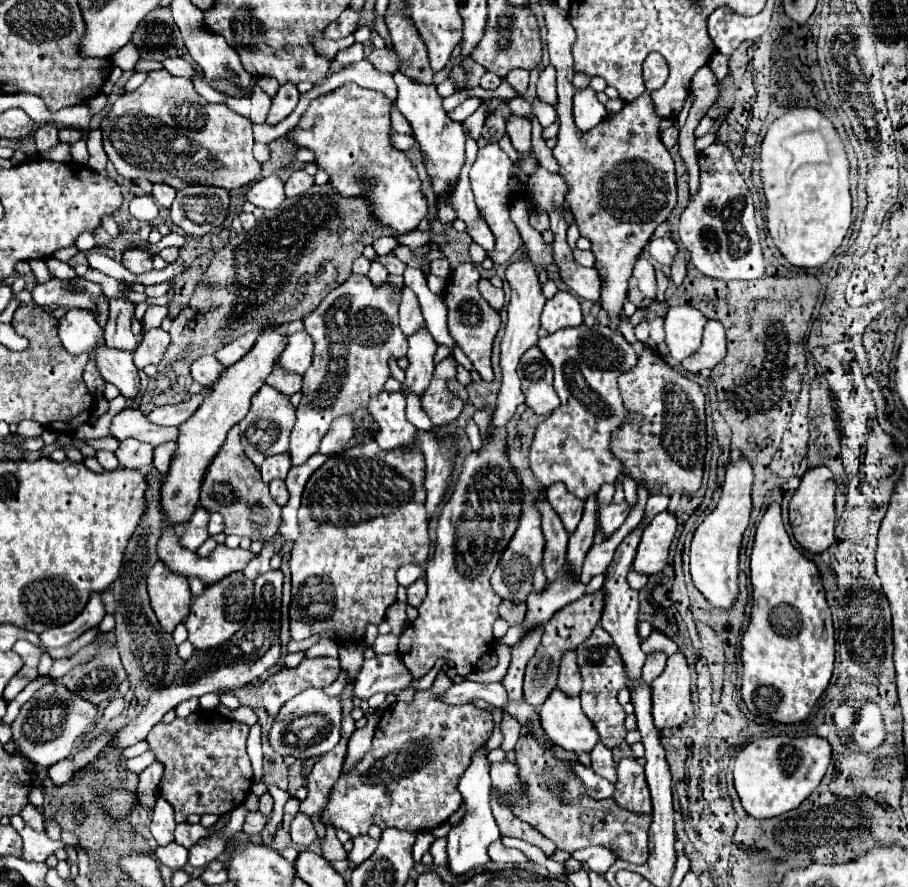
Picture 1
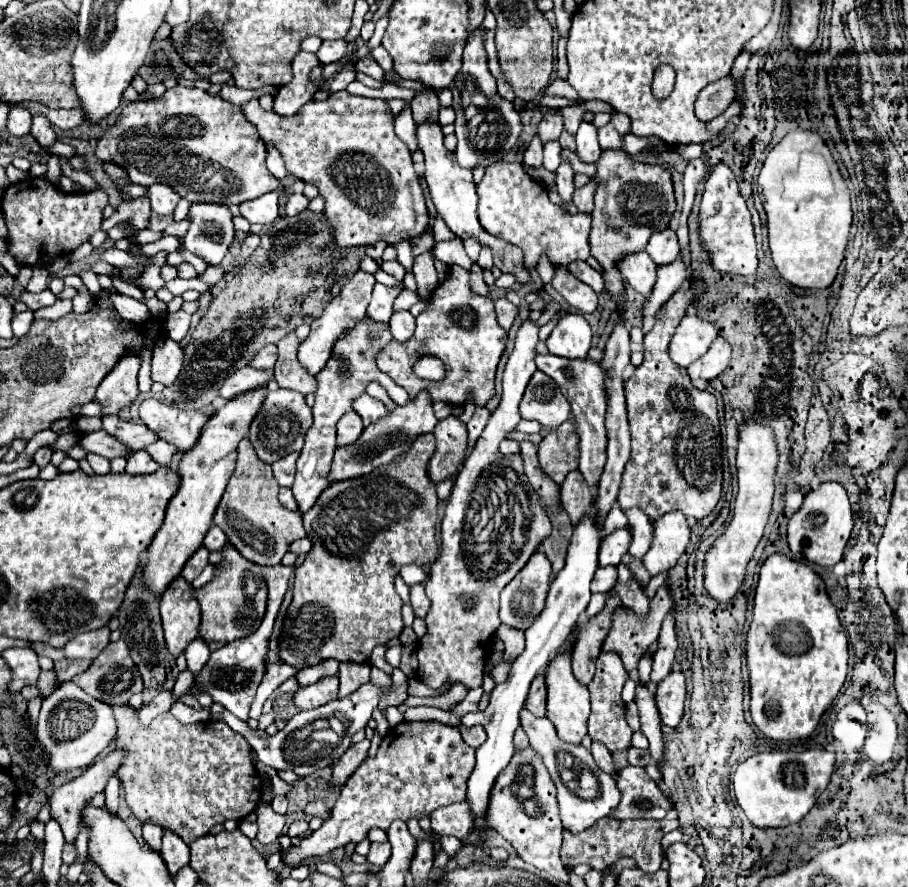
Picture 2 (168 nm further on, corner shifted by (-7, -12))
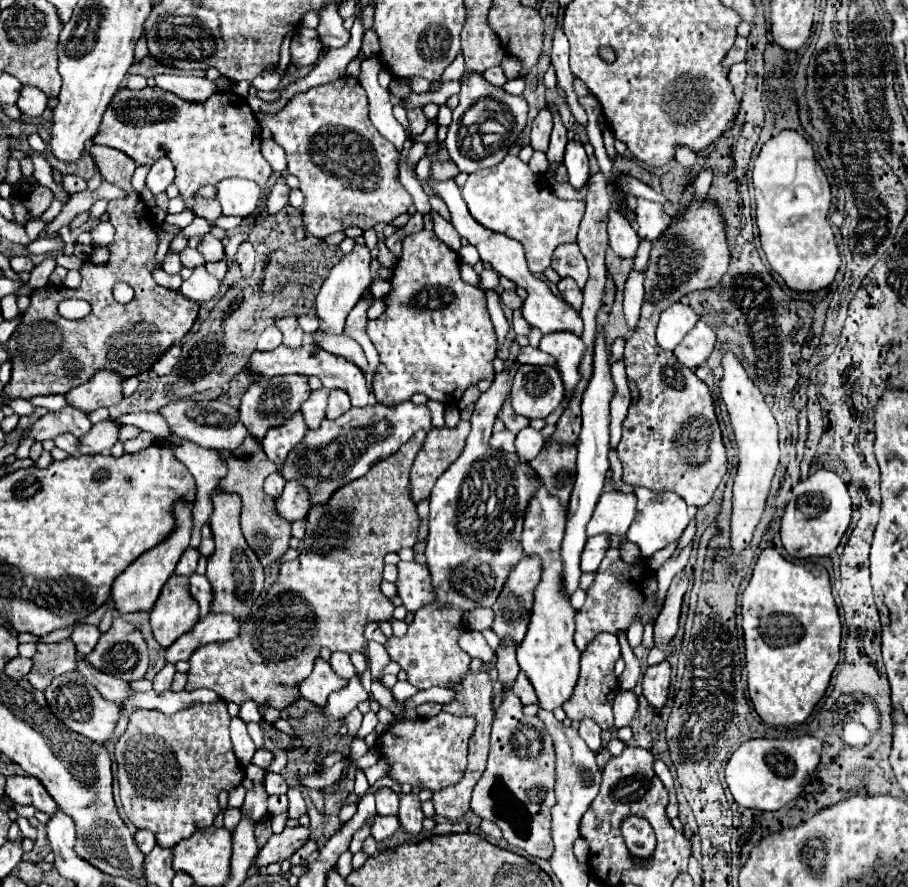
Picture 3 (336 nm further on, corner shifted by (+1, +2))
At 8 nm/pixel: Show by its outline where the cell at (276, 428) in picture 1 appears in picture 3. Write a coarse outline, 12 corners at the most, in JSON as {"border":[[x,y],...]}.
{"border":[[306,376],[254,382],[240,420],[264,438],[308,400]]}

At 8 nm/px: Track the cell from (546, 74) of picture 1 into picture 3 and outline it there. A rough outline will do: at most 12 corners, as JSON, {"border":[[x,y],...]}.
{"border":[[540,110],[532,122],[532,148],[548,150],[552,112]]}

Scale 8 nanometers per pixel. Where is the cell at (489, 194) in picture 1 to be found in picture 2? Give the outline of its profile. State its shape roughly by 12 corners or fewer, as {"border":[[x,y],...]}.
{"border":[[522,164],[488,166],[484,230],[526,268],[591,256],[592,216],[568,214]]}

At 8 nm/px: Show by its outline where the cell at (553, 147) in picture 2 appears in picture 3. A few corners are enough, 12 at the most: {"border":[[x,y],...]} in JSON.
{"border":[[534,152],[530,168],[536,174],[548,170],[548,160],[544,152]]}

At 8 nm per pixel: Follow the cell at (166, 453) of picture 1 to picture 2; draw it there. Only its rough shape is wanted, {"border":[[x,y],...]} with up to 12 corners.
{"border":[[158,440],[148,452],[160,466],[172,466],[176,446]]}

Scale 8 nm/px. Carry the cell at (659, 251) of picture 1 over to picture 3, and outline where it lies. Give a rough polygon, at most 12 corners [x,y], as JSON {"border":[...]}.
{"border":[[638,198],[638,236],[654,242],[672,218],[662,204]]}

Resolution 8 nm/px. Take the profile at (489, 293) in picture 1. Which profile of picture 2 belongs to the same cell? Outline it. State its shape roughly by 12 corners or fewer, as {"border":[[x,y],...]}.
{"border":[[506,298],[496,300],[498,324],[508,332],[518,306]]}

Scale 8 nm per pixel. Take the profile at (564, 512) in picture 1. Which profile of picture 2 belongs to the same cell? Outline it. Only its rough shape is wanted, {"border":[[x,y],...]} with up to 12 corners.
{"border":[[578,470],[562,484],[564,508],[572,524],[592,506],[592,490]]}

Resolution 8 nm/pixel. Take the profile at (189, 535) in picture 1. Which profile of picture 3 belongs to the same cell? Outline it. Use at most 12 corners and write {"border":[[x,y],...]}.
{"border":[[198,548],[184,550],[174,574],[192,576],[200,556]]}

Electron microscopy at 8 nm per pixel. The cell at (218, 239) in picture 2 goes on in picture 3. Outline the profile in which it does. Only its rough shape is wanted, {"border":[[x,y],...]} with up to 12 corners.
{"border":[[210,232],[196,248],[206,262],[224,258],[224,246]]}

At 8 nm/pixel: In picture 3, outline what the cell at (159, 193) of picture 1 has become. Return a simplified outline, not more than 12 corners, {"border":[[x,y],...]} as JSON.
{"border":[[160,158],[152,164],[146,186],[158,196],[174,180],[172,162]]}

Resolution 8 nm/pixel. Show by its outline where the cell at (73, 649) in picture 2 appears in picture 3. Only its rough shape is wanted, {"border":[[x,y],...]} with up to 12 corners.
{"border":[[76,624],[70,640],[88,654],[100,638],[98,626]]}

